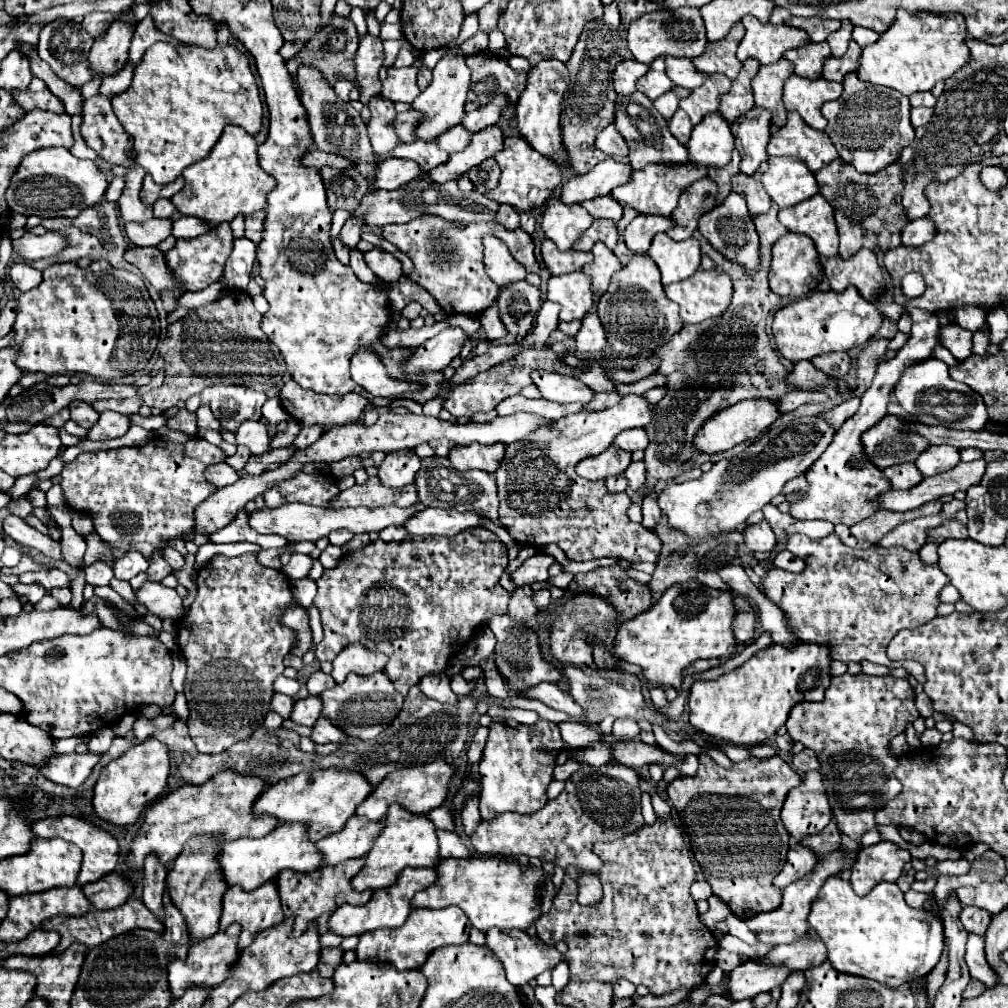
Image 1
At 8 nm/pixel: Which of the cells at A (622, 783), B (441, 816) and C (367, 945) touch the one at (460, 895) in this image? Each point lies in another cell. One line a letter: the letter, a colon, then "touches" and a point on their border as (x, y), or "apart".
A: touches (493, 856)
B: apart
C: touches (448, 906)

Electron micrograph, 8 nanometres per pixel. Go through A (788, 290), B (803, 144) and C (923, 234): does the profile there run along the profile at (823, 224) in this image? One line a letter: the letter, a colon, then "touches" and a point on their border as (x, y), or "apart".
A: touches (809, 237)
B: apart
C: apart

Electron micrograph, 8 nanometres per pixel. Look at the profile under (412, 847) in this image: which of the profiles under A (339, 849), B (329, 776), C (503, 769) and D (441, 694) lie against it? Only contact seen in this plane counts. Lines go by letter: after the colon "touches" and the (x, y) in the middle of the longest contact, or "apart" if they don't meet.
A: touches (374, 839)
B: apart
C: apart
D: apart

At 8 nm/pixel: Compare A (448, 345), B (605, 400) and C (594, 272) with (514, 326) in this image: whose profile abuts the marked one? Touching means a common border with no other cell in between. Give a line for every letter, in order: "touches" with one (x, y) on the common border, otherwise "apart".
A: apart
B: apart
C: apart

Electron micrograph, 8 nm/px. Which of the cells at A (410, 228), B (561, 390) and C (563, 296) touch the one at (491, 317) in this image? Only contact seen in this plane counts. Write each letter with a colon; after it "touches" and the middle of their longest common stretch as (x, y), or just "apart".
A: touches (485, 308)
B: apart
C: apart

